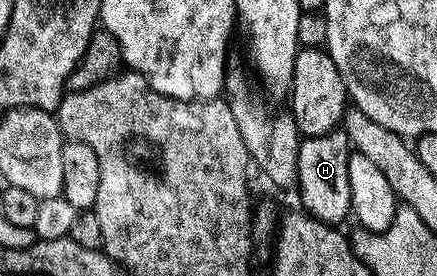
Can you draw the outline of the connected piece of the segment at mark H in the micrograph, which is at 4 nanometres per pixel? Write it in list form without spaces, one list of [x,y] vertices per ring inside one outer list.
[[[345,129],[330,130],[327,134],[303,138],[298,153],[298,184],[296,193],[302,197],[301,209],[311,218],[327,224],[342,224],[350,214],[348,160],[352,153],[350,135]]]

